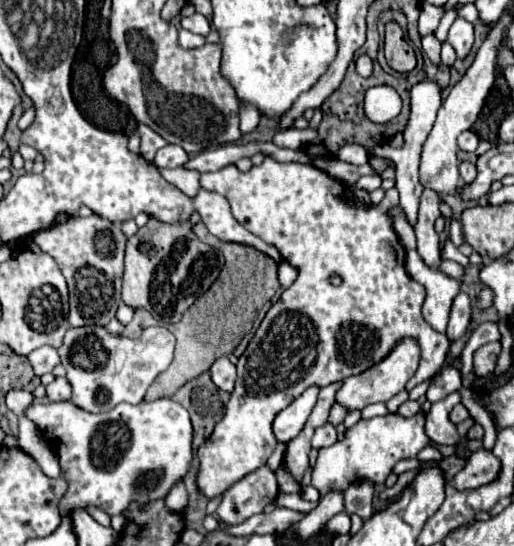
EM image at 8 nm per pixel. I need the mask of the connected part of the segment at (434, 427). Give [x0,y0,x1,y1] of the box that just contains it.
[426,392,462,445]

